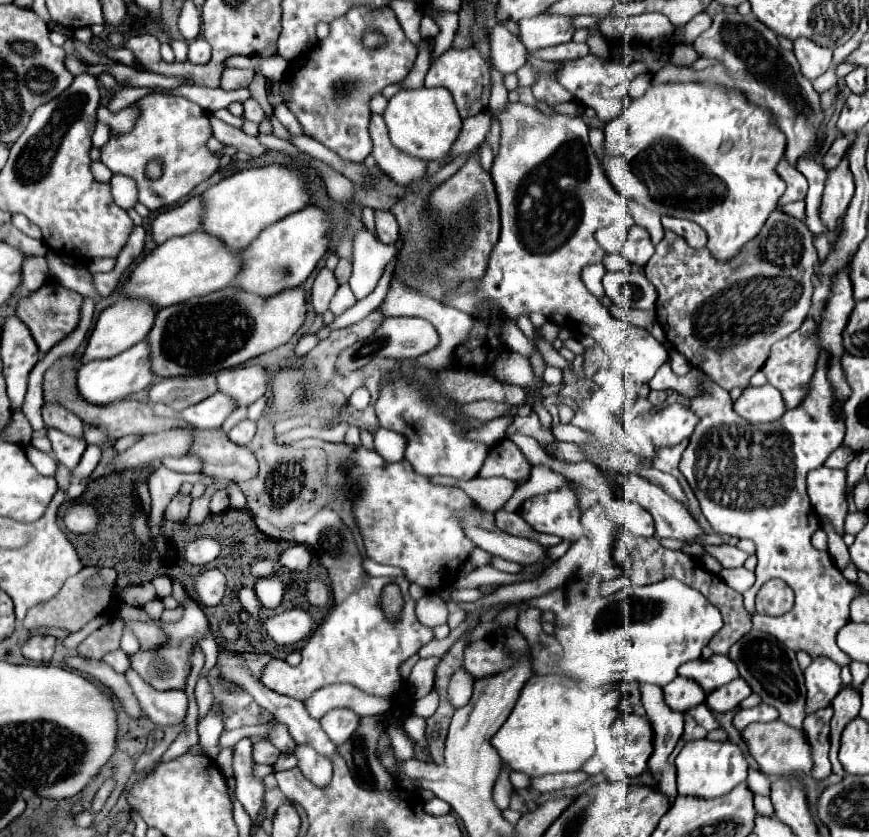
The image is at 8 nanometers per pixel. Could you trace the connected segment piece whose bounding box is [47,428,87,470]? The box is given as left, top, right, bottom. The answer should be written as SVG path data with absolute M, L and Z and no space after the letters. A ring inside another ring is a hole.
M49 428L47 430L47 438L51 440L51 444L53 444L53 454L55 454L55 458L61 462L61 464L65 464L67 468L75 468L77 464L79 464L79 460L81 460L81 456L83 456L83 452L85 452L85 448L87 448L87 442L85 442L85 438L83 436L67 436L65 432L61 432L61 430L57 430L57 428Z

